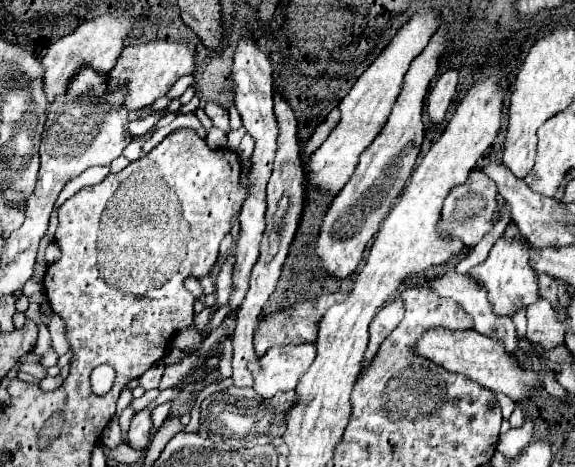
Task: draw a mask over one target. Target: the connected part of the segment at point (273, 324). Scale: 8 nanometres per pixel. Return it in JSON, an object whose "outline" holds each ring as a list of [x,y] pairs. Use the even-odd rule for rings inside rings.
{"outline":[[[325,293],[325,295],[317,295],[313,299],[303,299],[299,303],[295,303],[289,309],[271,313],[267,317],[261,317],[255,329],[255,337],[253,337],[253,345],[255,345],[255,353],[261,355],[265,353],[269,347],[273,345],[301,345],[301,343],[315,343],[317,339],[317,323],[321,321],[321,317],[325,315],[325,311],[335,305],[341,303],[345,299],[345,293]]]}

